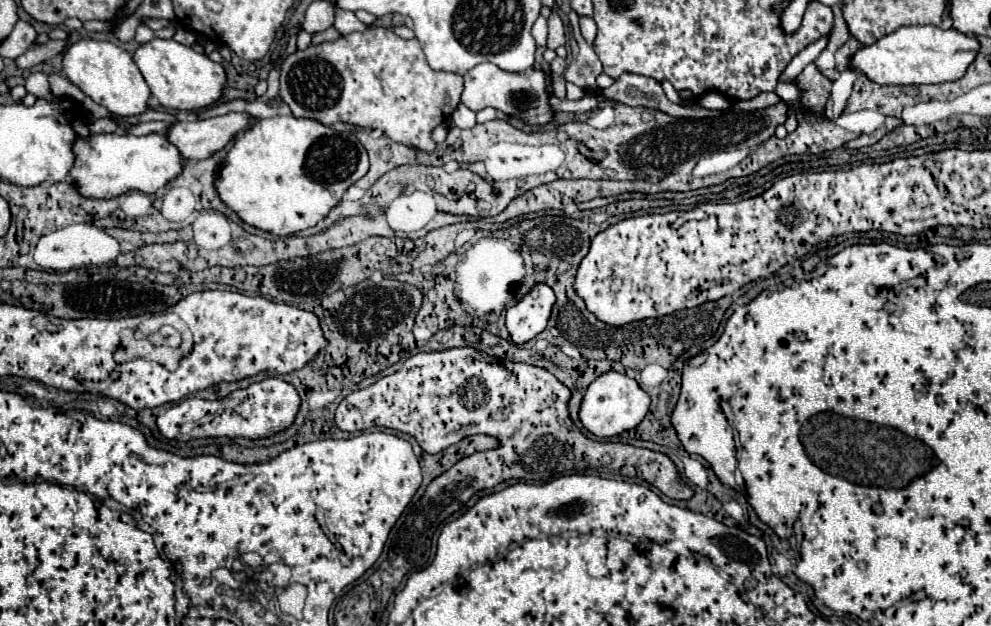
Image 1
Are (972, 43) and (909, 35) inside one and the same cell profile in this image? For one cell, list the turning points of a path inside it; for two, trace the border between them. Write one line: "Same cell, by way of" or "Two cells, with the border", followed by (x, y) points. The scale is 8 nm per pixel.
Same cell, by way of (918, 36)

